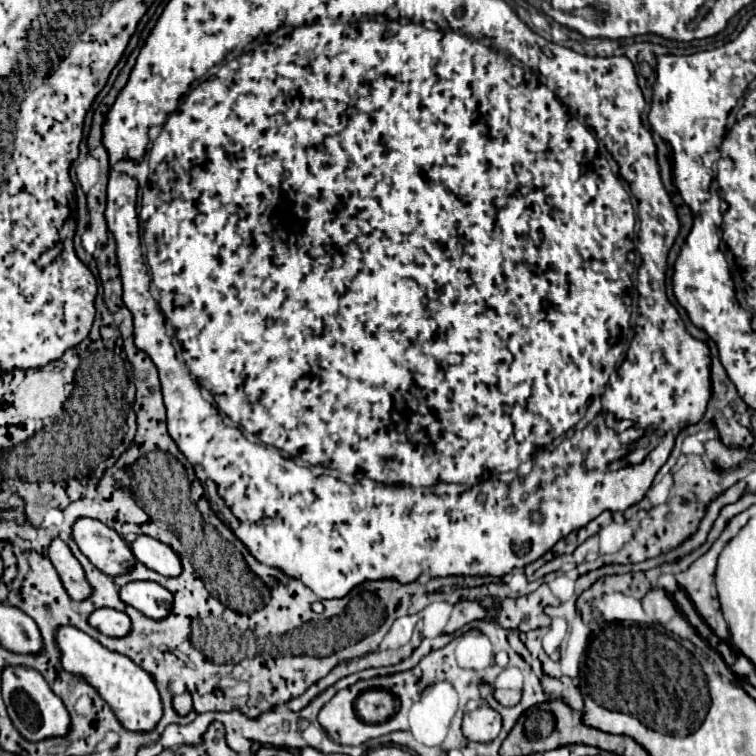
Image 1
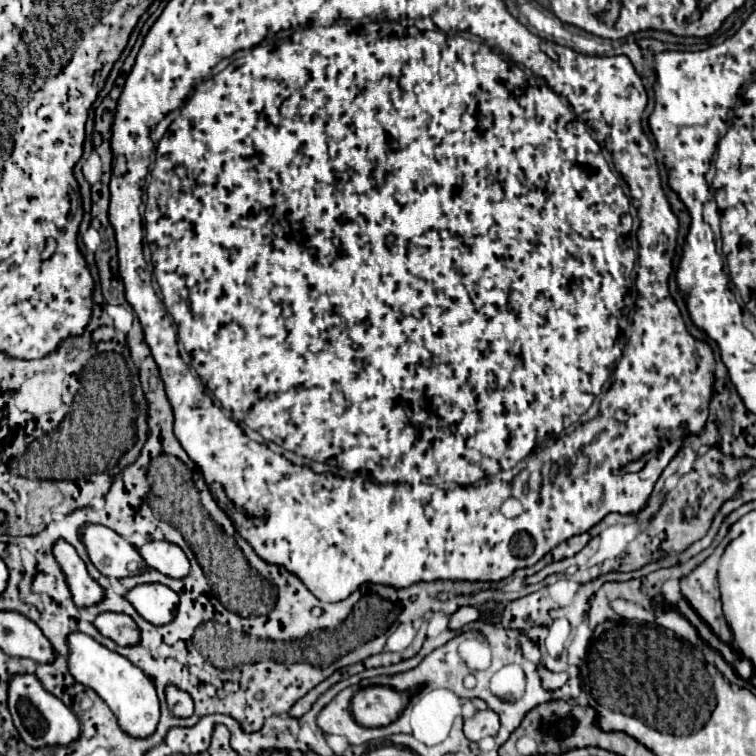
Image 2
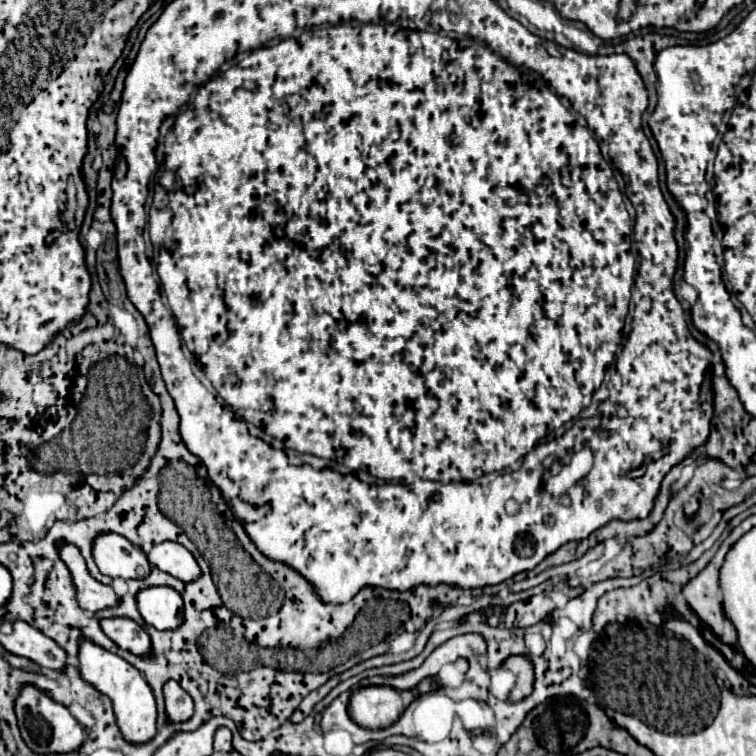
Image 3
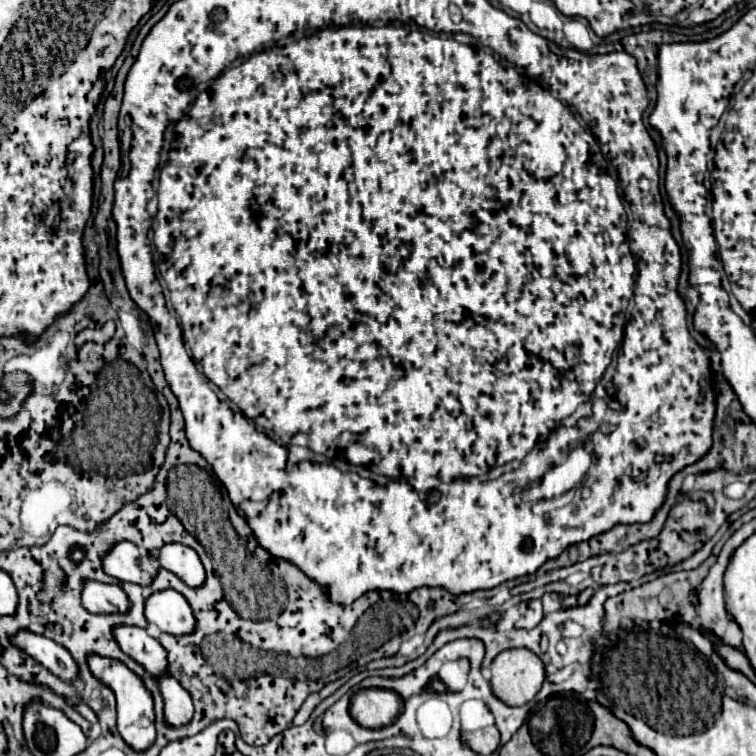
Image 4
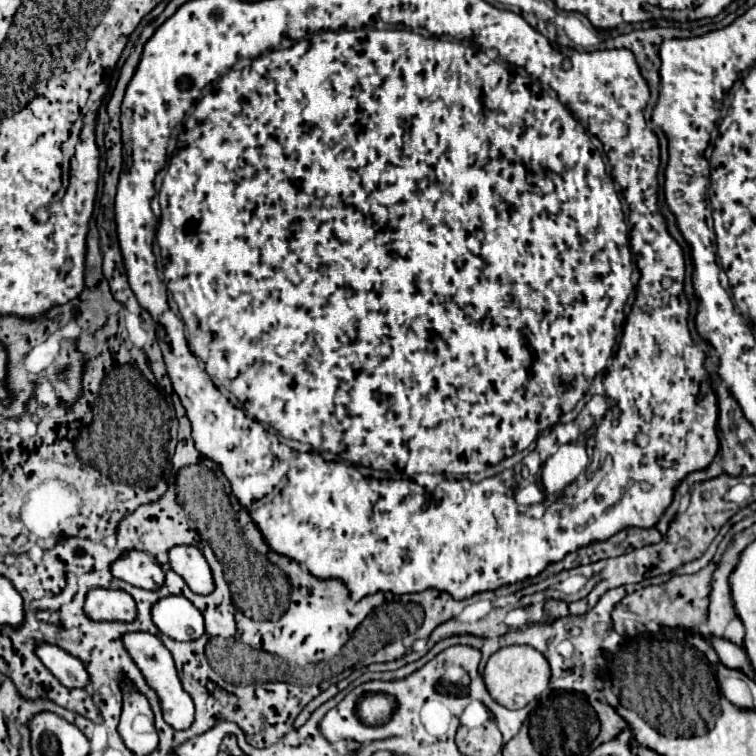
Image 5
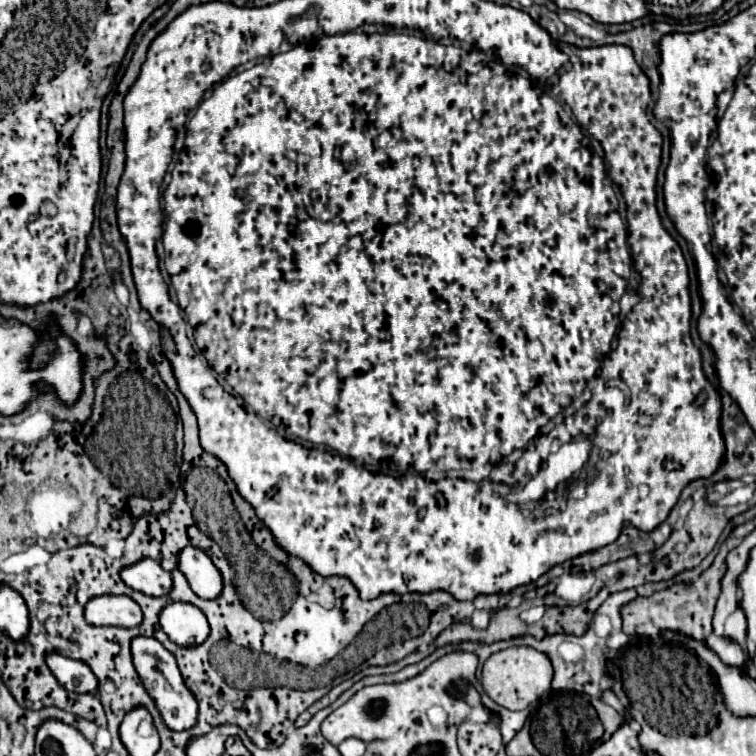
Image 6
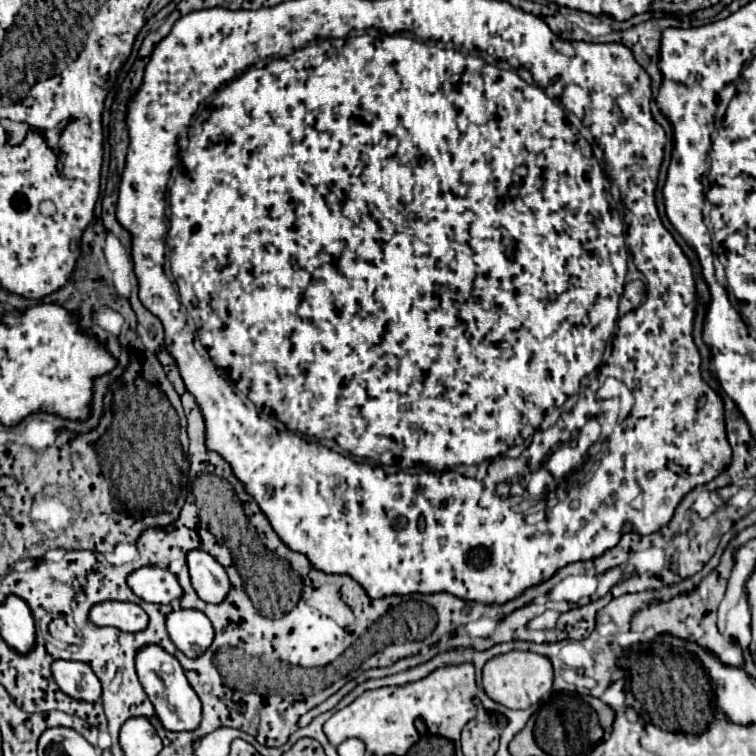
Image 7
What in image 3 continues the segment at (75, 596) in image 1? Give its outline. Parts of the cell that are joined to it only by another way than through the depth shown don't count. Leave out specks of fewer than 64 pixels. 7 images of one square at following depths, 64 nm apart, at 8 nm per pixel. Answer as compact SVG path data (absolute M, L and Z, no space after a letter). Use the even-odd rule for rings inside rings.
M72 544L62 546L60 558L66 562L66 566L72 572L74 586L78 590L80 608L84 608L88 612L98 612L98 610L104 610L104 608L120 606L120 596L114 592L114 588L94 580L88 574L86 562L84 562L84 558L82 558L82 554L76 546L72 546Z

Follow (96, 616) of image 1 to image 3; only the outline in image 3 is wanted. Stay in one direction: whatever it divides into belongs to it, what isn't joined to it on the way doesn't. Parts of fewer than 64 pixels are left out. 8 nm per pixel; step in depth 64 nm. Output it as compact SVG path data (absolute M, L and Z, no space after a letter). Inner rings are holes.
M108 618L108 620L102 620L100 624L106 636L114 640L122 650L128 650L144 658L148 658L148 654L152 652L152 642L144 626L138 626L136 622L126 618Z

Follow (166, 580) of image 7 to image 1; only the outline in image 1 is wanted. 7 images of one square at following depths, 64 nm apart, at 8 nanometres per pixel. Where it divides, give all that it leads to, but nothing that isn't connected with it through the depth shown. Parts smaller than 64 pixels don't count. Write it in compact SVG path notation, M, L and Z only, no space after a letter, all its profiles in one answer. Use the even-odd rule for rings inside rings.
M80 518L74 524L74 540L84 556L104 574L120 576L128 574L136 564L130 546L112 528L100 520Z

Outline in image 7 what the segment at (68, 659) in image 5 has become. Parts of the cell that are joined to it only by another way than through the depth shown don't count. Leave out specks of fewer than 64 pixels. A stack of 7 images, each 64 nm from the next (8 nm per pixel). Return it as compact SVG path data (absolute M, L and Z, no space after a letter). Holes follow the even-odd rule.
M56 660L52 664L52 672L58 688L70 698L92 702L92 704L100 700L100 680L96 678L96 674L88 664Z

